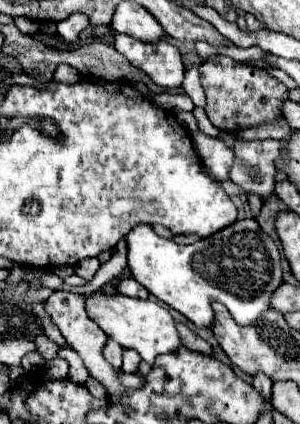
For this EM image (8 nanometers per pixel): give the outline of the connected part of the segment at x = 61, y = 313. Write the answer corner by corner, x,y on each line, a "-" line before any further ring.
52,292
50,298
44,302
44,308
46,308
46,314
50,316
50,320
58,326
58,330
60,330
62,336
66,338
68,346
70,346
72,350
76,350
78,356
84,360
84,366
86,366
88,374
90,374
96,382
100,382
100,384
106,388
108,398
110,398
114,404
118,404
122,398
126,398
126,388
124,388
124,386
120,384
120,380
118,380
118,374
120,374
120,372
118,372
116,368
112,368
112,366
106,362
104,354
102,354
108,336
98,328
98,324
94,324
94,320
88,318
84,302
86,302
86,298
80,298
80,294

